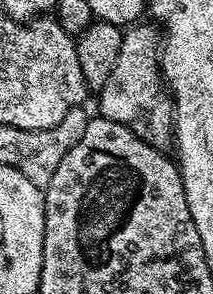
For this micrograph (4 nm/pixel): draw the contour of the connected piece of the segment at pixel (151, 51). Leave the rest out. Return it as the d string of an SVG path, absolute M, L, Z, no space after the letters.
M153 25L141 26L130 26L122 34L119 57L115 57L115 69L111 69L107 85L99 89L100 114L129 127L131 133L147 141L147 145L165 149L173 143L173 100L161 77L158 28Z

